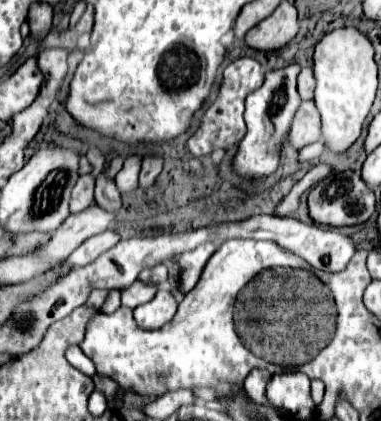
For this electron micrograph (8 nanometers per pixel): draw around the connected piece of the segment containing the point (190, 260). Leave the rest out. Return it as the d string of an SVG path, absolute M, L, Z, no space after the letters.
M202 243L192 251L186 251L178 257L180 267L182 267L182 285L180 285L180 295L188 293L196 281L200 279L202 267L206 265L206 261L212 257L212 253L216 251L214 243Z

